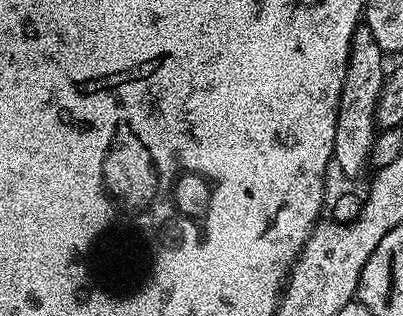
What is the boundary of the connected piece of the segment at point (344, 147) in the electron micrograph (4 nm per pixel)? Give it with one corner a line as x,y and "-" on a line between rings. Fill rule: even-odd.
366,26
357,27
352,38
352,49
348,55
348,77
342,86
342,98
338,110
338,122
334,132
335,167
341,168
348,176
360,176
364,167
368,168
372,159
372,148
378,135
376,107
382,94
386,77
384,68
386,53
374,42
374,34

